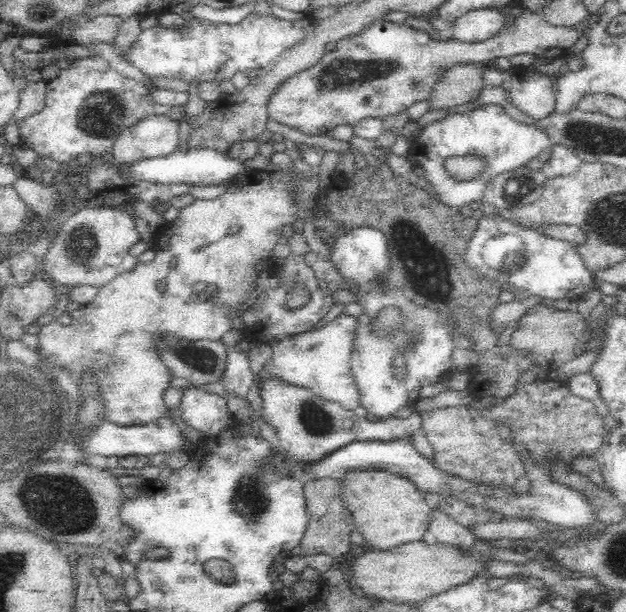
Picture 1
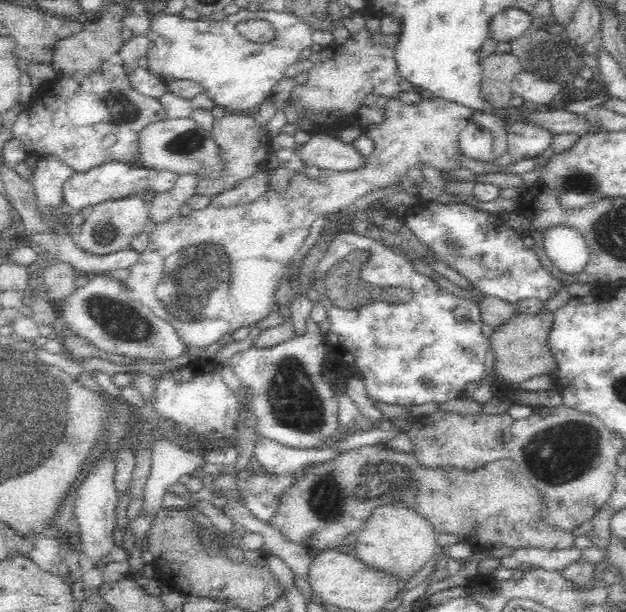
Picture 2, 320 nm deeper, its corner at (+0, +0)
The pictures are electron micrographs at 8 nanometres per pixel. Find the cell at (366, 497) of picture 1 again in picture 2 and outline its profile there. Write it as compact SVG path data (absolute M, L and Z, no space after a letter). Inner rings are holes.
M398 501L374 506L356 534L354 555L367 566L386 569L400 578L414 578L439 549L438 533L430 520Z

